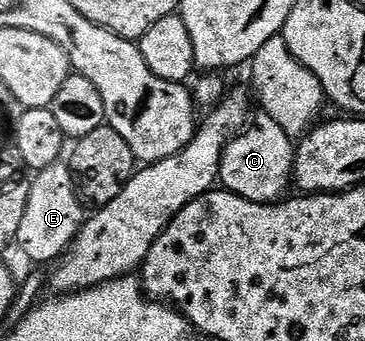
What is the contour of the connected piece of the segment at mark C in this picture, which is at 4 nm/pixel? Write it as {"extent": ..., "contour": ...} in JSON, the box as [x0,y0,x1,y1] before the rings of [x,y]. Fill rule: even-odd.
{"extent":[218,112,296,204],"contour":[[[265,112],[256,114],[253,115],[254,123],[252,118],[249,125],[235,134],[224,148],[218,176],[221,185],[236,196],[253,202],[274,204],[285,199],[288,194],[286,189],[291,189],[296,146],[291,135],[286,134],[284,128],[280,128],[276,120],[272,120],[272,116],[268,116]]]}

